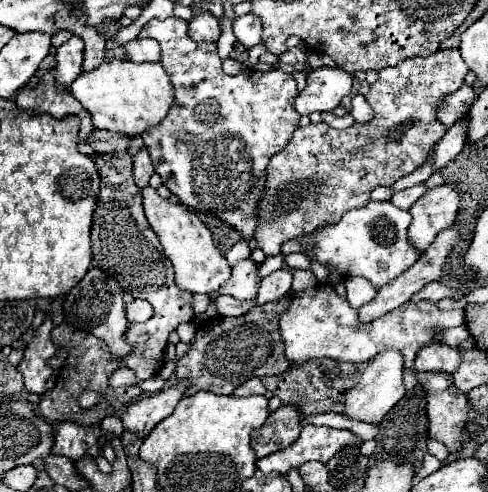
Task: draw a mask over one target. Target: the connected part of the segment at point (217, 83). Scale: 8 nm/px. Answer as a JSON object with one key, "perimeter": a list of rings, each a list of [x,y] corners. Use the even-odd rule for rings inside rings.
{"perimeter":[[[169,16],[165,20],[153,18],[141,28],[139,36],[149,36],[159,42],[161,66],[169,74],[175,94],[171,110],[163,122],[159,122],[159,126],[151,126],[151,130],[143,134],[143,142],[149,148],[155,172],[185,206],[221,218],[233,230],[237,230],[241,238],[251,240],[255,232],[257,202],[265,186],[267,162],[273,154],[285,148],[299,124],[299,114],[293,110],[293,98],[297,96],[293,76],[281,70],[260,72],[250,68],[237,76],[223,74],[217,46],[211,42],[191,40],[187,36],[187,22],[177,16]]]}

